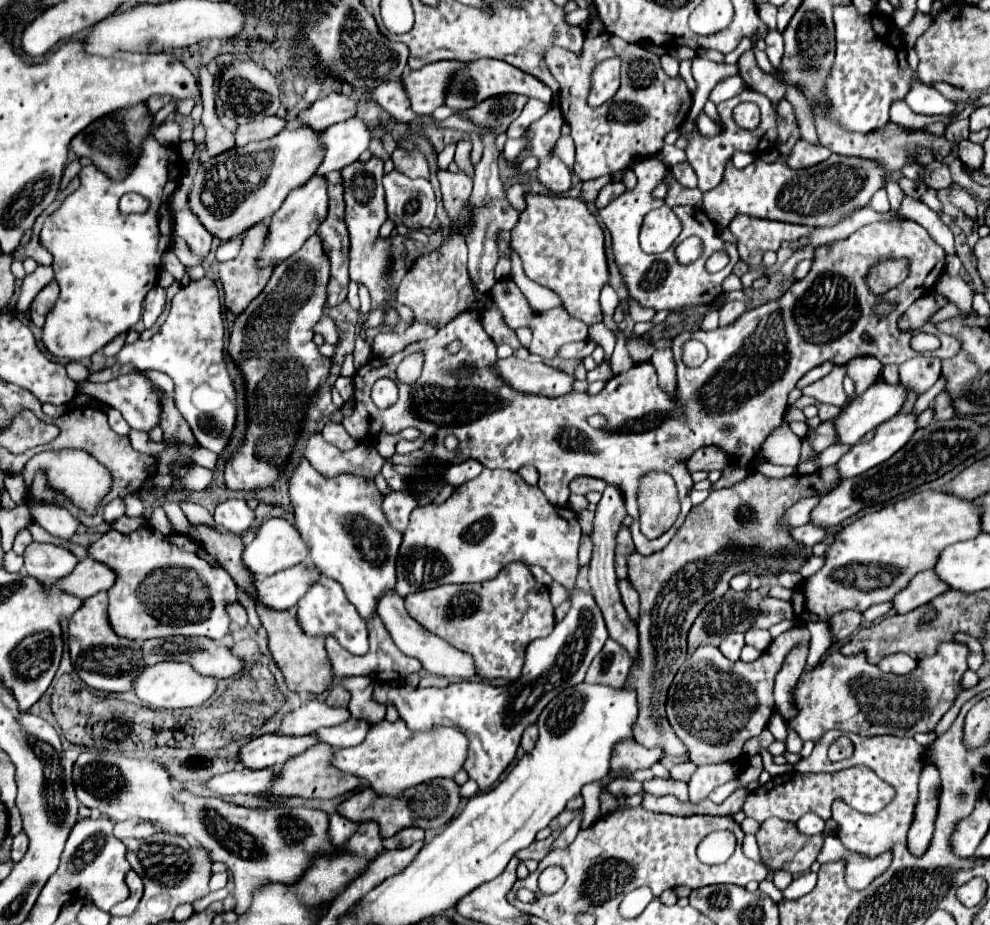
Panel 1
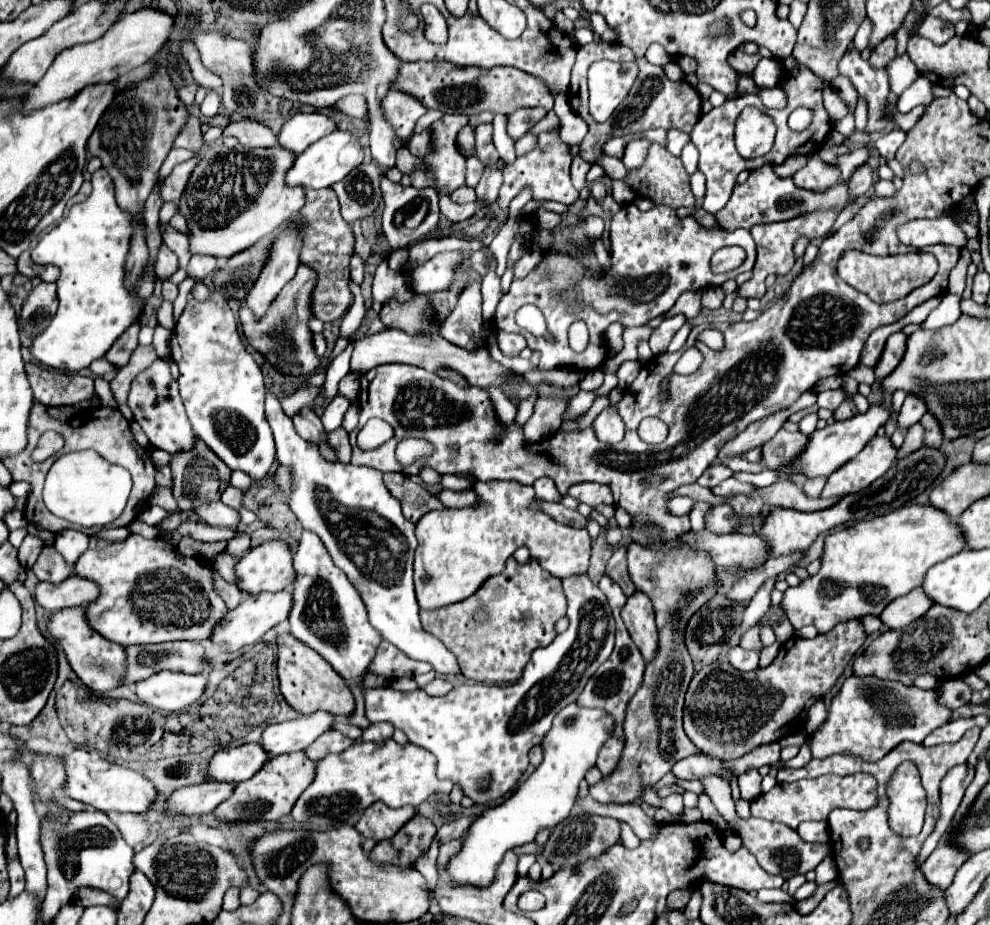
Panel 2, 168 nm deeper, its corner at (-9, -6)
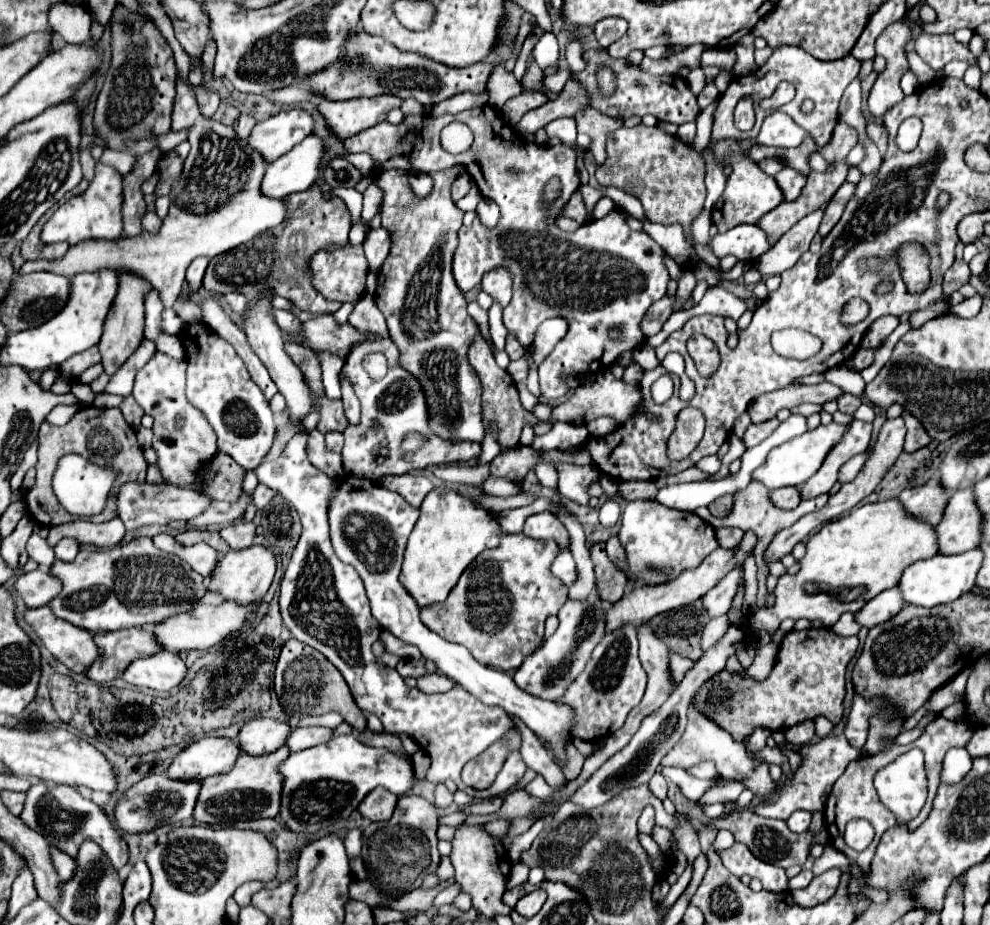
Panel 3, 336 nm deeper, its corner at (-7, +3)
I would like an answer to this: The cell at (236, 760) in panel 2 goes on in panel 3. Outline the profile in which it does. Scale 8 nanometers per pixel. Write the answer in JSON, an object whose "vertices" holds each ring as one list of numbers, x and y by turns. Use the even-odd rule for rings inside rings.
{"vertices":[[203,738,187,744,167,768,167,776,173,780,203,780,213,774,229,772,239,756,235,740,227,738]]}

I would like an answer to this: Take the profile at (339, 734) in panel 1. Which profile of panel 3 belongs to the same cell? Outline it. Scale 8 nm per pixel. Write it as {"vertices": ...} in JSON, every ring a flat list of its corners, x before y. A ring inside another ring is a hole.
{"vertices":[[295,728,293,734,289,734,285,746,291,752,299,752,317,744,323,744,331,738,333,730,331,728]]}

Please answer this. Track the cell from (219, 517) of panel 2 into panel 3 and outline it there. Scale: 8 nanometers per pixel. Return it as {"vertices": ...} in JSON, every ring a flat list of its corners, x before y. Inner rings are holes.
{"vertices":[[125,482,117,494,117,516,123,520,127,530,137,530,141,526,159,524,167,526,173,520,191,520,199,516,209,504,211,498,195,494,193,490,179,490,167,484,151,484,151,482]]}

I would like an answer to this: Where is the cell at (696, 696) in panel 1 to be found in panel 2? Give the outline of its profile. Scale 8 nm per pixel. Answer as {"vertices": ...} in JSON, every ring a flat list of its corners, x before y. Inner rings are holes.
{"vertices":[[849,619,847,623,839,623,829,633,819,635,815,639,803,639,797,635,787,639,781,645,783,655,779,655,769,667,763,667,763,669,759,667,759,669,741,673,741,671,735,671,729,661,725,661,725,663,715,661,715,663,705,665,701,671,697,671,693,675,689,691,685,695,683,727,685,727,687,737,705,755,715,755,717,759,727,761,727,759,739,759,759,745,773,743,791,733,799,733,807,719,809,707,815,701,823,699,823,695,835,685,835,681,843,673,847,661,865,643,865,637,867,637,867,633,863,629,863,623,857,619]]}

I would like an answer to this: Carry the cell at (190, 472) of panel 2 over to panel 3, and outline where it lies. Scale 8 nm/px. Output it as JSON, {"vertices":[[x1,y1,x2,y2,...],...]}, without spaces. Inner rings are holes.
{"vertices":[[219,452,213,462,203,470,201,478,207,494,213,500,237,502,243,494,241,484,245,478,245,470,241,470,241,466,237,466,237,462,233,462,233,458,229,458,227,454]]}

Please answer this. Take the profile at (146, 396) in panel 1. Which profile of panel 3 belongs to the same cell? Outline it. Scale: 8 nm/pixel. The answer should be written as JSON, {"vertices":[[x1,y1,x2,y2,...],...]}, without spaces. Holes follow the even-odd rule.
{"vertices":[[155,352,153,358,139,370,135,378,133,396,145,414,155,418,153,424,153,448,157,452,157,466,165,484,177,488,191,488,197,494,205,494,201,486,199,472,207,466,219,452,217,436,201,410,195,410,185,396,185,362,175,360,167,354]]}

